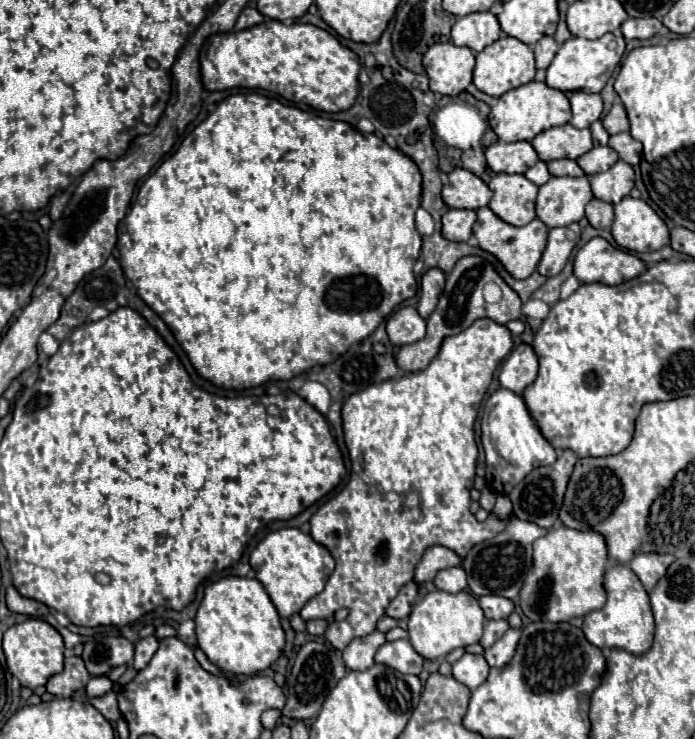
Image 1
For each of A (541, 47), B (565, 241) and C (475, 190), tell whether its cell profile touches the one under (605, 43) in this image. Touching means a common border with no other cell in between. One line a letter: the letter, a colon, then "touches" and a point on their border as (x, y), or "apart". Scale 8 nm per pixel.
A: touches (553, 58)
B: apart
C: apart

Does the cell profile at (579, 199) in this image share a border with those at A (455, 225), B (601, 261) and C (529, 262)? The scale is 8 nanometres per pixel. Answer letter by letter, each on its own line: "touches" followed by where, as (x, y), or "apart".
A: apart
B: apart
C: touches (542, 222)

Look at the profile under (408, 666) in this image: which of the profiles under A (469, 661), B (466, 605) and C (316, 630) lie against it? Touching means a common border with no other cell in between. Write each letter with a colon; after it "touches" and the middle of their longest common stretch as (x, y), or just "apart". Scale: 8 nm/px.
A: apart
B: touches (414, 649)
C: apart

